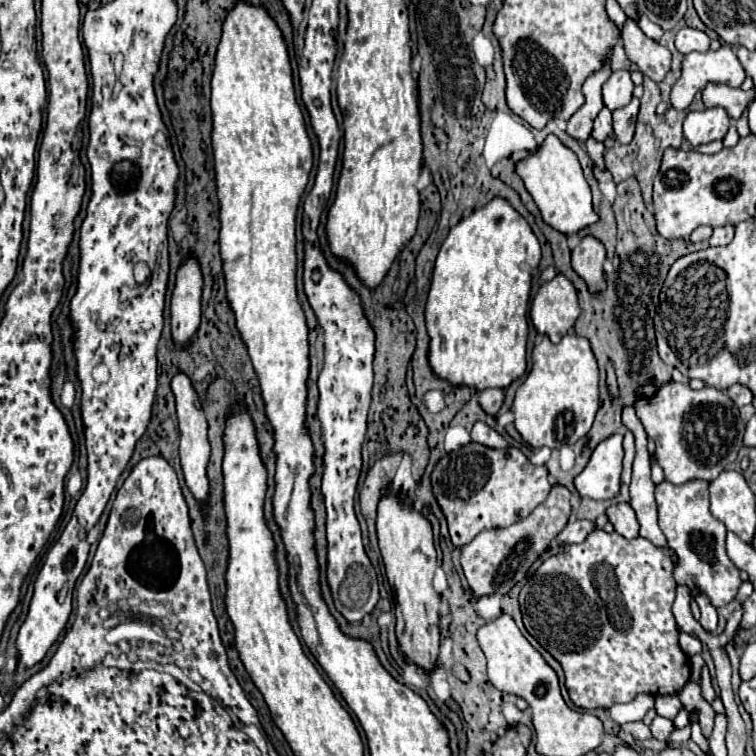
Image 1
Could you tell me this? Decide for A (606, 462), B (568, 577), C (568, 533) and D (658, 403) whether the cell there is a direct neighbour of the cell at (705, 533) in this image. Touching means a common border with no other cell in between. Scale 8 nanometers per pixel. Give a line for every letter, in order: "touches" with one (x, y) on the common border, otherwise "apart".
A: apart
B: touches (672, 574)
C: apart
D: touches (686, 482)

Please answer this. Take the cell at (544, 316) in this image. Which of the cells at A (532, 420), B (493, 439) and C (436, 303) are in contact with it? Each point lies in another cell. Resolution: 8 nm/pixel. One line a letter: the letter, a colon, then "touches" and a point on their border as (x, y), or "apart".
A: touches (551, 340)
B: apart
C: touches (527, 312)

